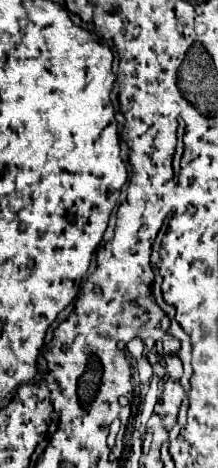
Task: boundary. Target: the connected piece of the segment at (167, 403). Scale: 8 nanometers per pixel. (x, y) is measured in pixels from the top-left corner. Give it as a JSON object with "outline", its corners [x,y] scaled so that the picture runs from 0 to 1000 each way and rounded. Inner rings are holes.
{"outline":[[[775,810],[761,812],[771,825],[757,831],[757,814],[739,812],[729,821],[729,850],[739,855],[739,880],[784,882],[784,878],[817,880],[821,870],[849,850],[849,835],[821,814],[775,821]]]}

